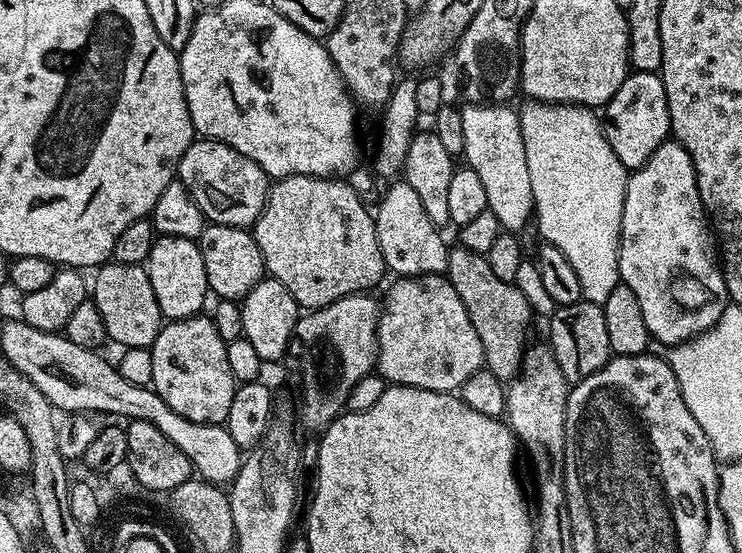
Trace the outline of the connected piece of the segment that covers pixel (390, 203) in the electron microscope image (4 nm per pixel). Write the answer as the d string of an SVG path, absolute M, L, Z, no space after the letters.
M403 182L392 184L384 192L380 205L374 208L374 219L376 222L376 233L378 234L378 246L382 246L382 258L384 267L389 273L397 277L405 276L438 276L447 273L448 270L448 249L449 245L444 244L440 237L441 229L434 222L430 222L426 209L422 207L422 201L414 189Z

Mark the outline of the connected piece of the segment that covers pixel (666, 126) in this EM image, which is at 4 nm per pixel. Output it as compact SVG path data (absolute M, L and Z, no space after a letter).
M633 71L618 86L614 98L602 108L602 127L610 150L618 154L618 162L629 170L635 170L646 163L650 154L669 139L672 130L672 119L666 102L666 90L659 75L654 72Z

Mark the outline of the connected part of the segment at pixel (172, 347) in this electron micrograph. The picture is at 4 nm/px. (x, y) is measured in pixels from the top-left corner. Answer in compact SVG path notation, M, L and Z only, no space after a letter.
M197 314L167 321L152 343L154 378L151 387L182 418L199 424L224 424L230 414L230 402L238 381L230 374L226 358L228 345L214 326L211 315Z

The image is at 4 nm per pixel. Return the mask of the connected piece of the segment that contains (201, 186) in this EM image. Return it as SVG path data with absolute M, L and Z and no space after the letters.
M207 138L193 139L182 154L178 178L202 210L205 221L235 228L251 229L262 214L268 197L270 177L246 154L238 154L228 144Z

